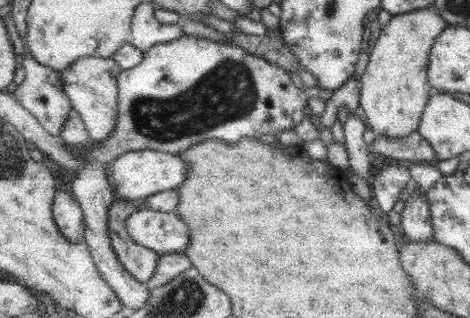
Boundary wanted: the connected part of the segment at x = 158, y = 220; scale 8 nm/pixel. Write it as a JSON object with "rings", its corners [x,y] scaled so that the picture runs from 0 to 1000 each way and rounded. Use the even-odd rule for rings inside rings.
{"rings":[[[304,651],[272,689],[272,730],[302,774],[349,805],[360,796],[394,799],[409,761],[402,711],[377,670]]]}

